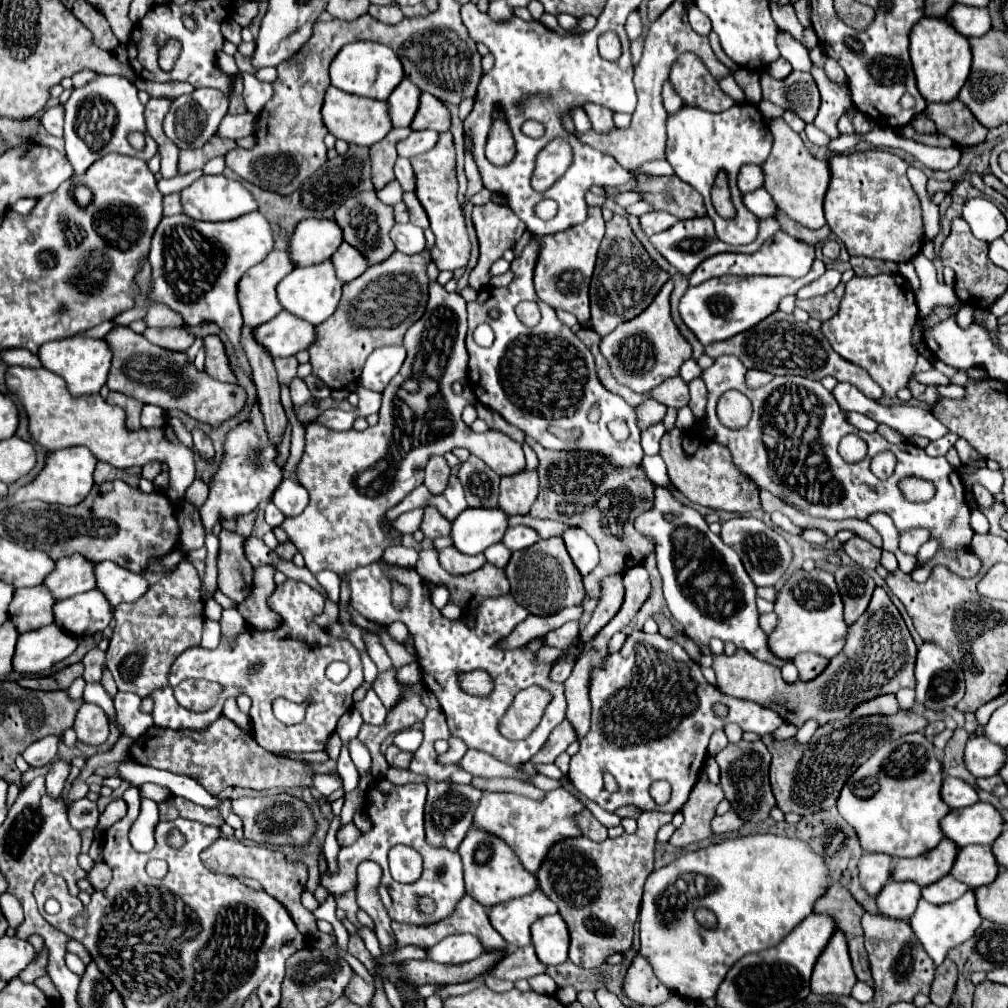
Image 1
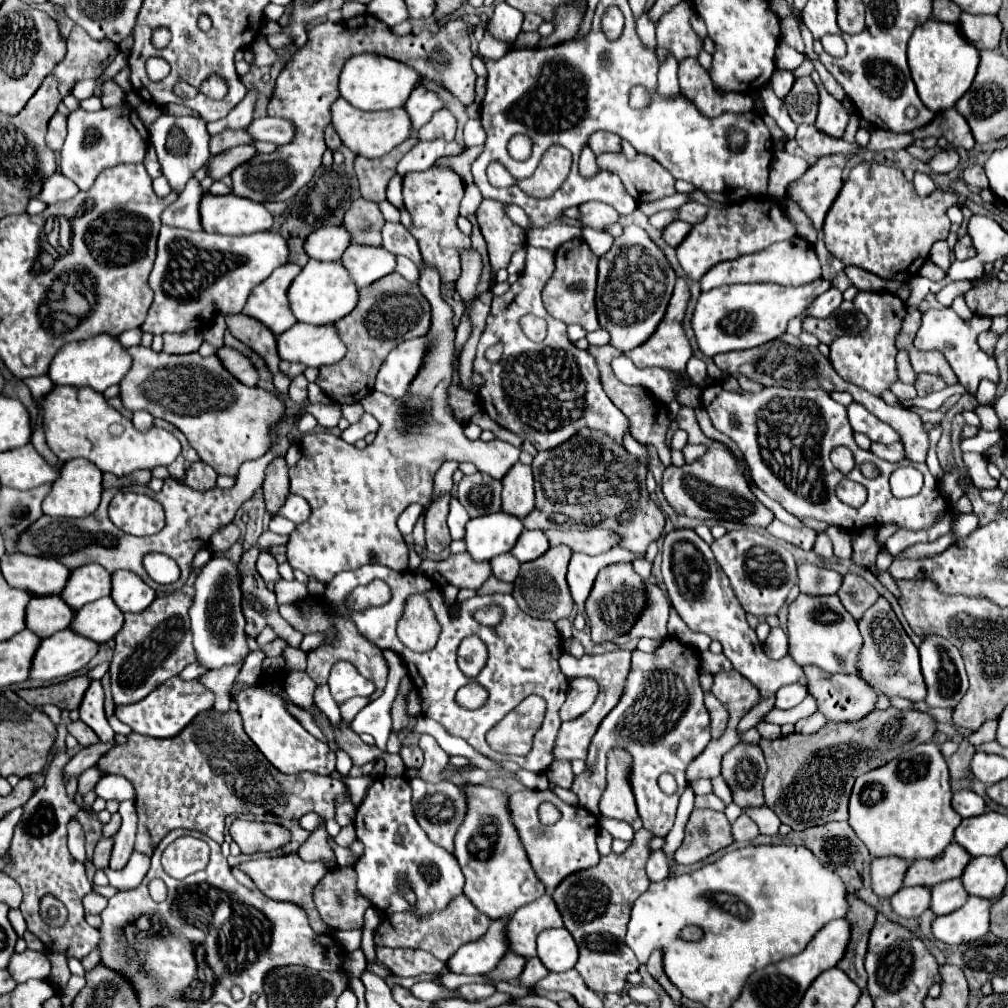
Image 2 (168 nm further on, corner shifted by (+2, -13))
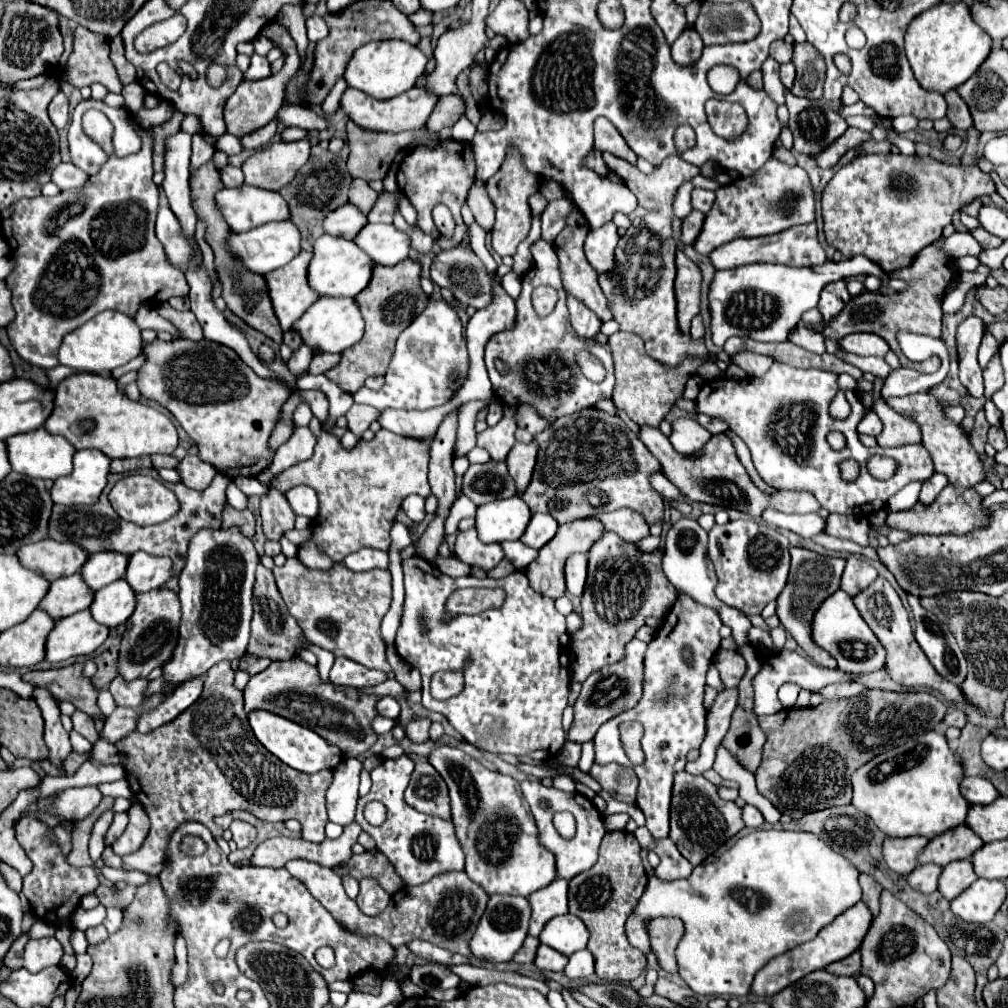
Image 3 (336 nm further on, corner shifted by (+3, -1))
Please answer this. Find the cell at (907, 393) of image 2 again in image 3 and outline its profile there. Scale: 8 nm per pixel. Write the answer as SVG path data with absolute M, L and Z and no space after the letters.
M841 347L839 351L843 353L843 359L845 362L850 363L863 372L869 372L878 378L885 380L891 371L891 367L882 358L869 356L860 357L852 353L845 352Z

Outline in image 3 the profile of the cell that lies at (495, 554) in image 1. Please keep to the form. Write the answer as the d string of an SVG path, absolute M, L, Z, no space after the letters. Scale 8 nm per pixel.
M513 541L513 543L501 543L505 559L509 559L513 563L515 569L525 569L529 561L533 561L537 557L537 551L531 547L525 547L521 541Z

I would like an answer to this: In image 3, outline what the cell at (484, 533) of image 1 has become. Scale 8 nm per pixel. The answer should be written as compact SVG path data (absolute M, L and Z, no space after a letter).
M515 495L481 505L475 515L475 529L483 543L503 543L519 539L529 519L531 511L527 503Z

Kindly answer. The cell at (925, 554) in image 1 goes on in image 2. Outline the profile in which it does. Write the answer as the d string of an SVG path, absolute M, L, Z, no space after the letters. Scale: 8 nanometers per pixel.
M968 513L968 515L960 515L958 519L956 519L956 523L954 523L954 533L958 535L958 539L962 539L962 537L968 537L974 529L978 527L978 517L974 515L974 513Z

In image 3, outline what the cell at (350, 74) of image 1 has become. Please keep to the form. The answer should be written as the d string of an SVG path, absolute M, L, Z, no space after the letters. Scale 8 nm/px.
M373 41L359 47L347 63L345 81L349 87L359 89L375 99L393 99L405 91L409 91L417 77L423 75L427 65L427 57L419 51L419 47L409 45L405 41Z

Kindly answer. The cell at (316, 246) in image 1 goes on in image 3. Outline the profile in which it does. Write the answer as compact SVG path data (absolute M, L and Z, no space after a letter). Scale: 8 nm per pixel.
M351 203L331 211L325 221L323 221L323 231L333 235L333 237L343 237L343 239L353 239L357 231L367 223L367 217L357 211Z

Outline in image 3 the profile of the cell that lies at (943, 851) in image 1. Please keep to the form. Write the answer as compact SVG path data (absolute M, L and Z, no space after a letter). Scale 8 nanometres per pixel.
M957 825L945 835L939 835L937 839L931 839L925 849L919 855L919 863L935 863L939 867L945 867L951 861L961 861L969 859L979 847L983 845L981 837L975 835L969 827Z

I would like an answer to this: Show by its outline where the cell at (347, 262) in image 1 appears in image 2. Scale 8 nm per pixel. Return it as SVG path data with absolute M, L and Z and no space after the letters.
M350 245L342 255L342 263L348 267L354 283L358 287L366 287L396 269L396 255L384 247Z

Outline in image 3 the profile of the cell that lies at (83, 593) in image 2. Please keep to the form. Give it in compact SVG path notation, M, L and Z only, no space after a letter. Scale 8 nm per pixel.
M99 551L89 555L85 565L81 567L81 577L89 589L97 591L103 585L109 585L125 575L129 557L115 551Z

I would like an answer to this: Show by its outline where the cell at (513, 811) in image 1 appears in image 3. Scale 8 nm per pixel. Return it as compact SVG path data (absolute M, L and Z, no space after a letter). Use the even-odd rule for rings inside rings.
M525 779L521 781L521 791L523 791L523 797L527 799L527 803L531 805L531 813L535 817L535 823L537 823L537 829L539 829L539 843L549 849L553 855L555 855L555 867L557 867L557 877L563 877L563 879L571 879L573 875L593 867L593 863L597 861L597 851L599 851L599 845L601 845L601 839L605 835L605 829L603 829L603 817L599 815L599 811L595 811L595 805L581 793L565 793L565 791L559 791L555 787L545 787L541 785L541 781L533 779ZM539 799L547 799L551 803L551 807L545 811L539 807ZM557 811L569 811L573 813L575 821L577 821L577 835L571 839L571 841L565 841L553 827L553 815Z

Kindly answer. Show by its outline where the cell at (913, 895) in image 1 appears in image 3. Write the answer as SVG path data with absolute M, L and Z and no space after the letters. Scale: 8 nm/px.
M917 865L907 875L907 883L909 883L911 889L929 895L929 893L933 893L937 889L939 875L941 875L941 867L937 867L937 865Z

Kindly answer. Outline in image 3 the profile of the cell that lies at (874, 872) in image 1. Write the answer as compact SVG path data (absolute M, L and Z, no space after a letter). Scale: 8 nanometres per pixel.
M905 837L905 839L885 839L883 859L887 867L899 875L909 875L917 867L917 857L925 847L927 839Z

